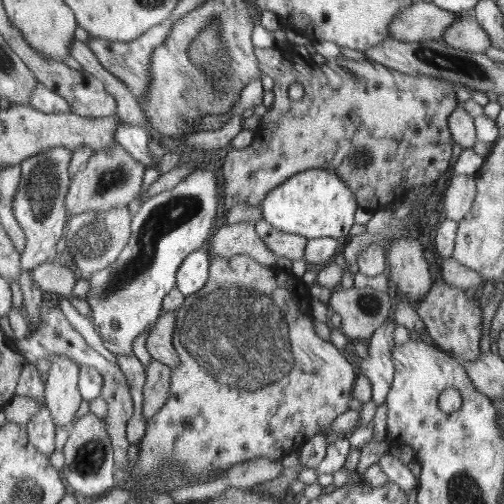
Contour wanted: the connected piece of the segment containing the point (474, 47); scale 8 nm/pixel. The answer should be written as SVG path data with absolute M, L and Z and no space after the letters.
M472 14L457 18L446 27L441 39L447 46L464 52L485 52L493 46L490 36Z

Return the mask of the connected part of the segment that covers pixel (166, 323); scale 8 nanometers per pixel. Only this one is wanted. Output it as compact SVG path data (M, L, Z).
M177 311L163 312L146 338L146 348L151 357L172 368L181 366L181 358L173 346L176 324Z

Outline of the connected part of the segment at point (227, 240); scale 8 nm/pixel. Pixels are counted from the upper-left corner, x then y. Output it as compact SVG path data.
M240 221L227 223L214 232L209 253L232 259L238 255L252 256L259 264L277 266L279 257L257 233L257 225Z

